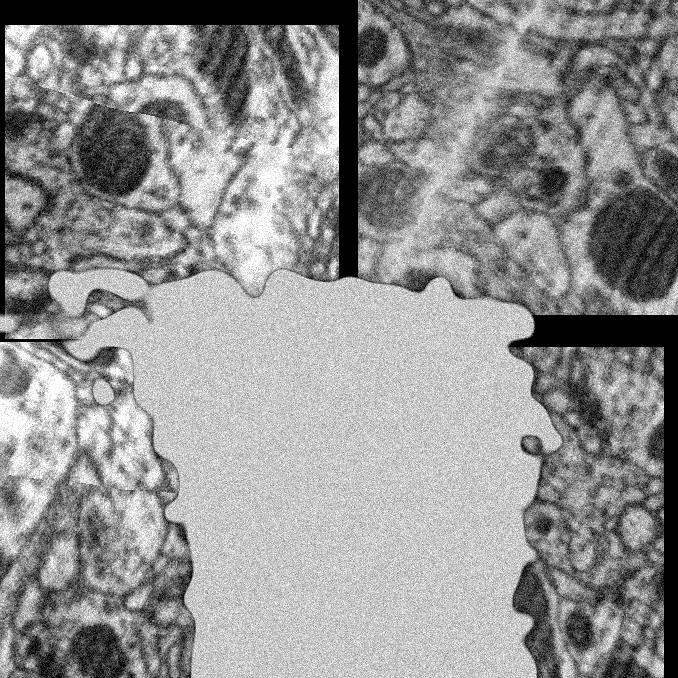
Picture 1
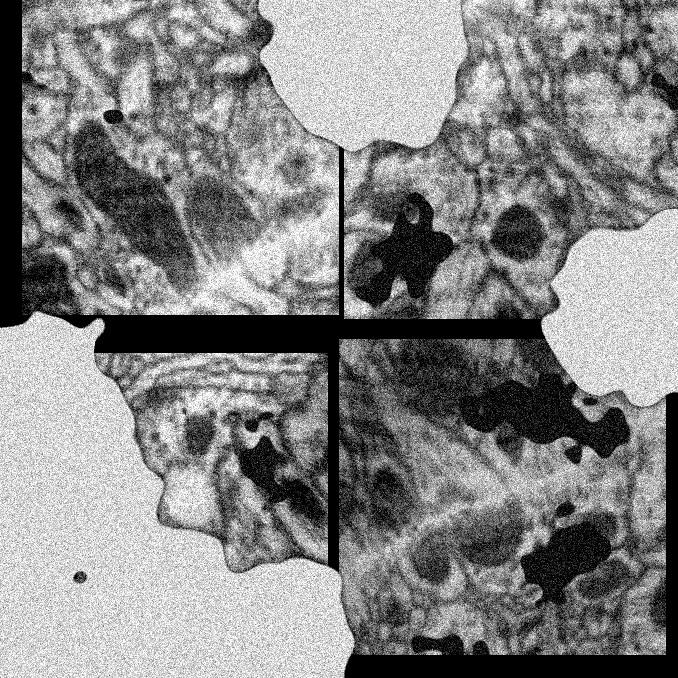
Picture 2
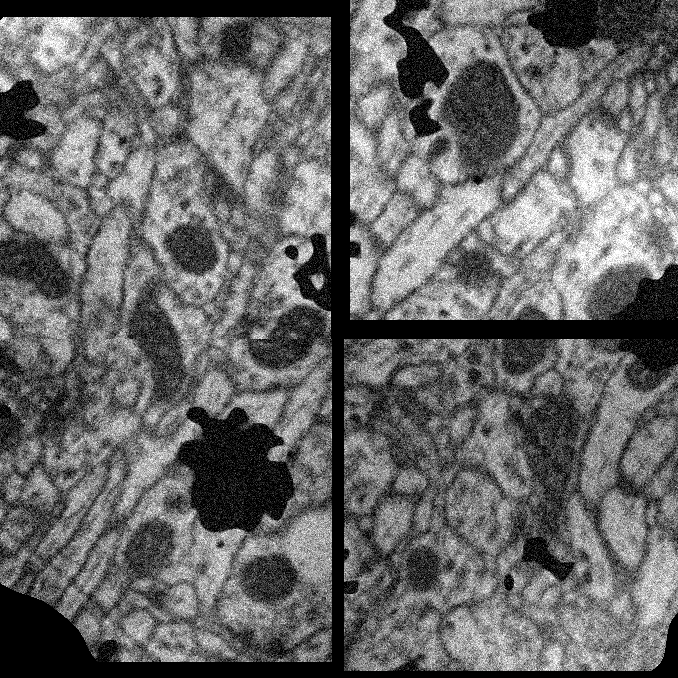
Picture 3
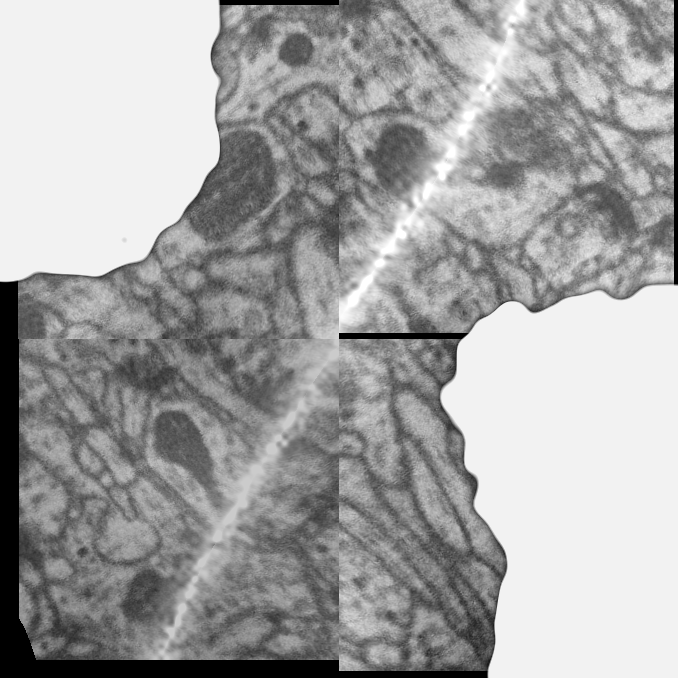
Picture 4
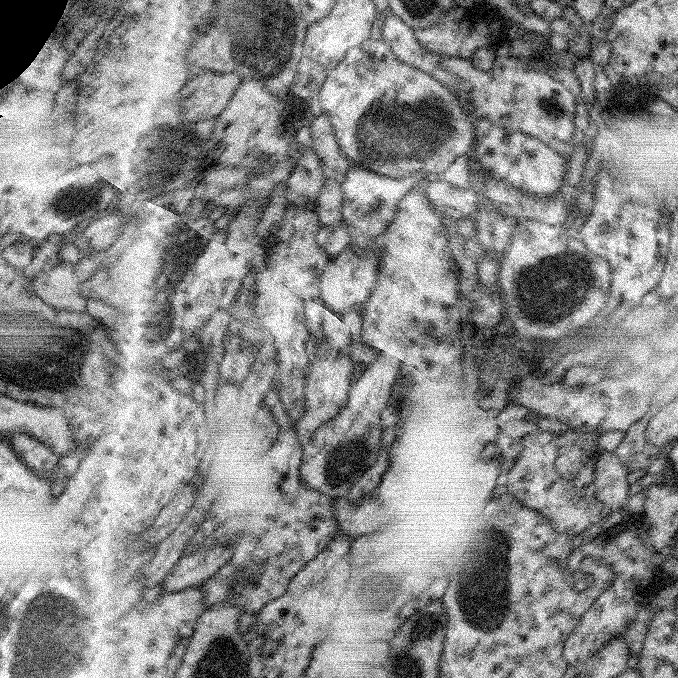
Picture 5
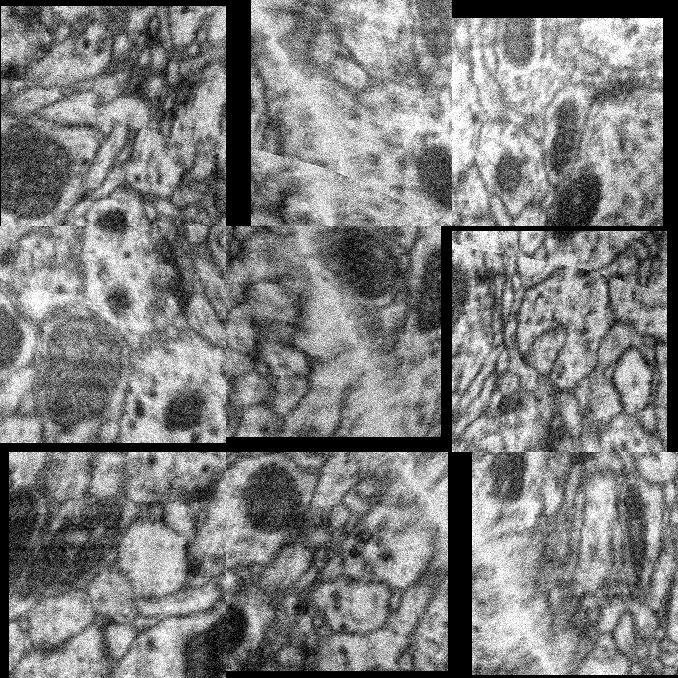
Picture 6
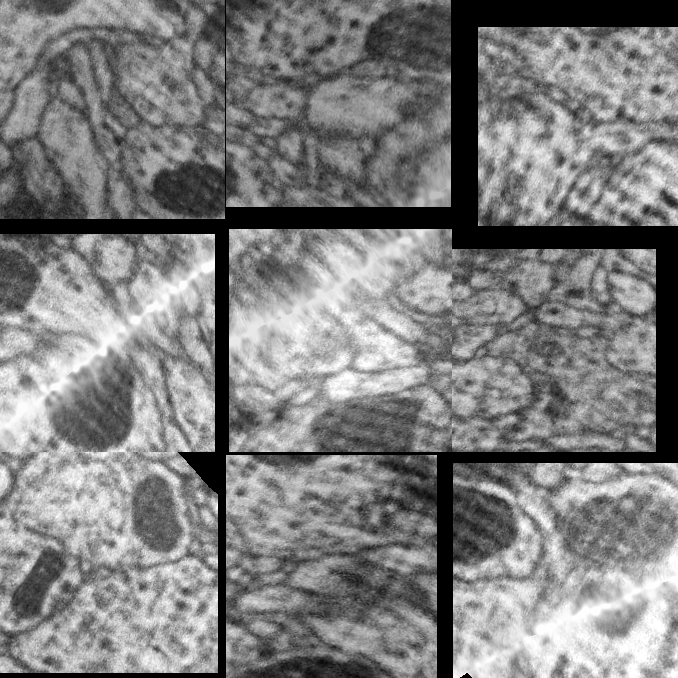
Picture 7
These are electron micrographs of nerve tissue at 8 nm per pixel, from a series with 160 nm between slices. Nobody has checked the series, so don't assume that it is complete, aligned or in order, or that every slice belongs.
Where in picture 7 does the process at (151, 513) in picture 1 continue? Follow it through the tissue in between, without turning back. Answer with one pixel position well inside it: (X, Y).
(157, 87)

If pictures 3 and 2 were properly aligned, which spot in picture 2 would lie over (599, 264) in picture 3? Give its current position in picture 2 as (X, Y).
(524, 530)

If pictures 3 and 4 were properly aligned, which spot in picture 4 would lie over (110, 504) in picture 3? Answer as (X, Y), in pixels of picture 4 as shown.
(460, 587)

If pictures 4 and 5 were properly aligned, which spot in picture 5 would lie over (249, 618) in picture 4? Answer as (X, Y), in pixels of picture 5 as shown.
(48, 423)

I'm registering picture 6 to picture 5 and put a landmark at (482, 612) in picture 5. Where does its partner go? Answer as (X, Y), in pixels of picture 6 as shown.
(588, 180)

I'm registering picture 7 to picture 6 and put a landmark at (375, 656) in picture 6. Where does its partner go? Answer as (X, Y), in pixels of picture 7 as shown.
(563, 144)

